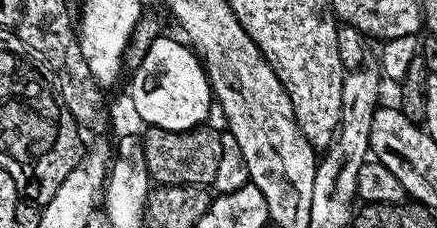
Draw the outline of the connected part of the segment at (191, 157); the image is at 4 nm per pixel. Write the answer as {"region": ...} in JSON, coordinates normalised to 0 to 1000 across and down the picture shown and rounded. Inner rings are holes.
{"region":[[[481,548],[449,553],[442,570],[396,579],[378,561],[336,553],[323,588],[332,719],[348,803],[366,816],[474,816],[497,772],[506,706],[506,583],[481,570]]]}

